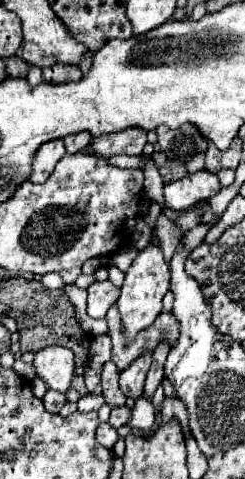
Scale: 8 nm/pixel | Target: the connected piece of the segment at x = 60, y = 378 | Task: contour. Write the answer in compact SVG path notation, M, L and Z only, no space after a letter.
M51 345L35 353L35 367L37 377L41 377L51 389L57 389L61 393L69 391L73 381L73 351L67 347Z

